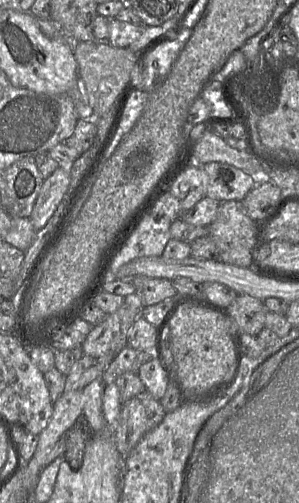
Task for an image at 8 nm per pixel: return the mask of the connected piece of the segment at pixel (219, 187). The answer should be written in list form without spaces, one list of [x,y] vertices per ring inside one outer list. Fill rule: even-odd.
[[[210,162],[203,165],[207,174],[208,185],[206,196],[218,201],[242,201],[248,192],[261,179],[257,174],[249,174],[232,165],[221,162]]]

